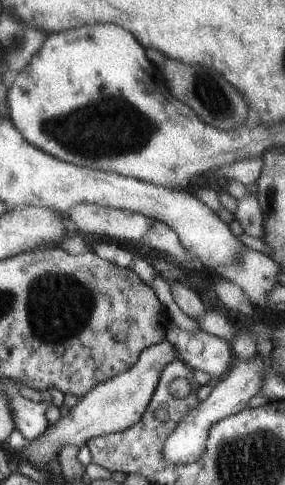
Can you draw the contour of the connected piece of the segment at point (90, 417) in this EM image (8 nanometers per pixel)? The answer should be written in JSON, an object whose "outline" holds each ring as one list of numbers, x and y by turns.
{"outline":[[166,339,161,343,151,345,141,352,137,363,125,373,107,379,105,383,91,389,85,397,78,398,77,405,71,408,67,417,62,417,53,425,48,427,37,439,30,440,27,447,16,455,16,458,25,457,32,466,46,469,49,463,58,457,61,445,82,447,93,437,114,434,129,429,134,423,141,419,155,386,161,377,161,372,168,363,177,359,175,347]]}

